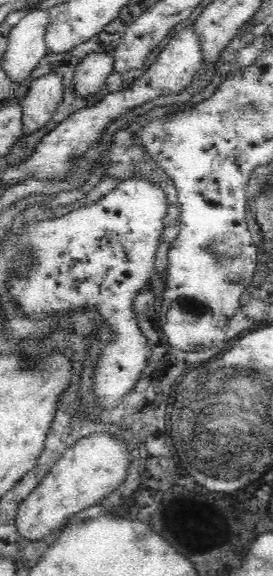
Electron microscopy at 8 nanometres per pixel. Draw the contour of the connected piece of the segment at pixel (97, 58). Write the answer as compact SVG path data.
M91 53L87 55L73 75L73 90L86 98L103 87L109 74L113 73L113 53Z

